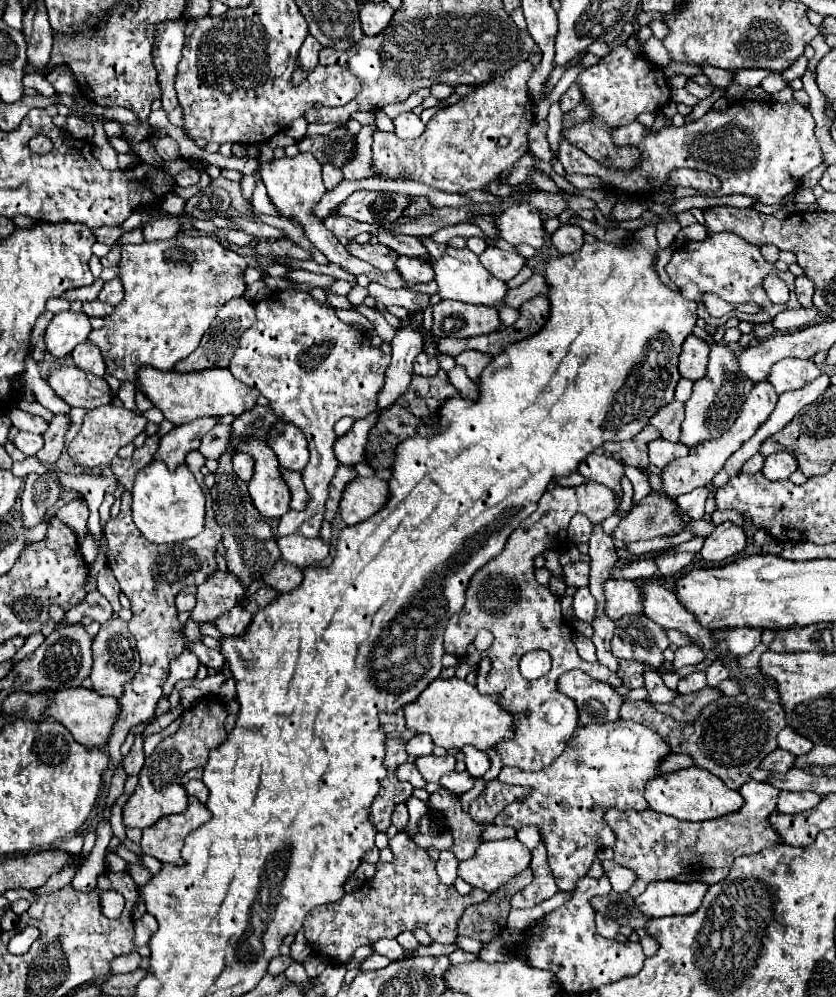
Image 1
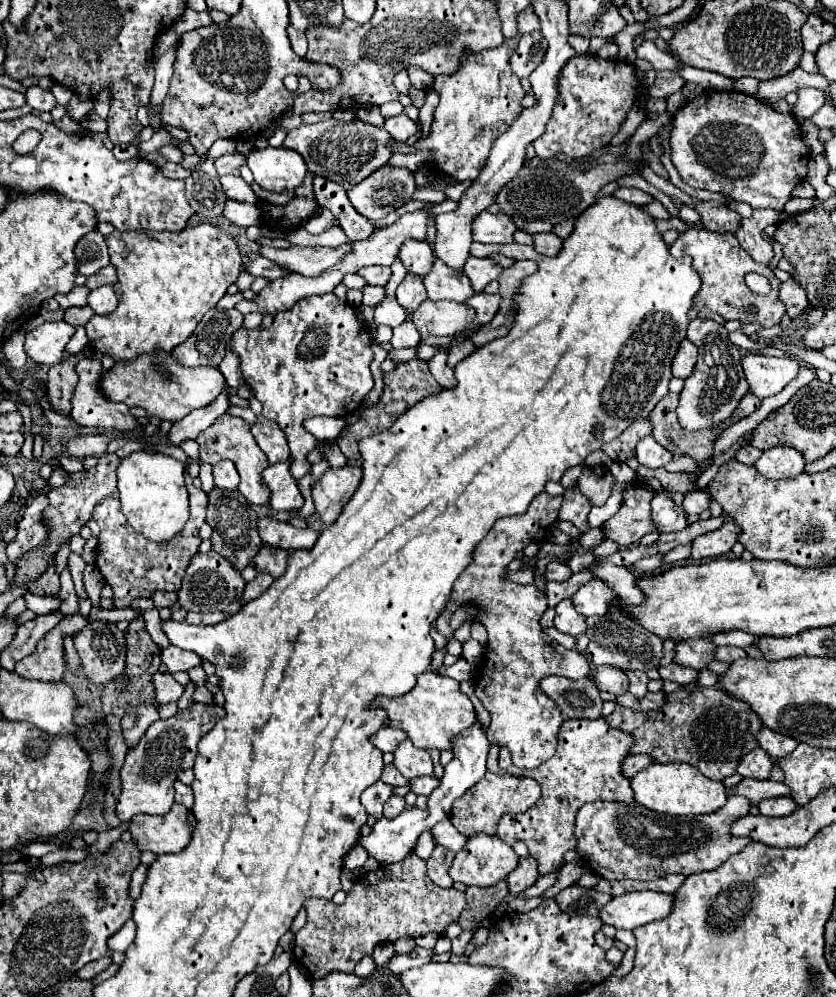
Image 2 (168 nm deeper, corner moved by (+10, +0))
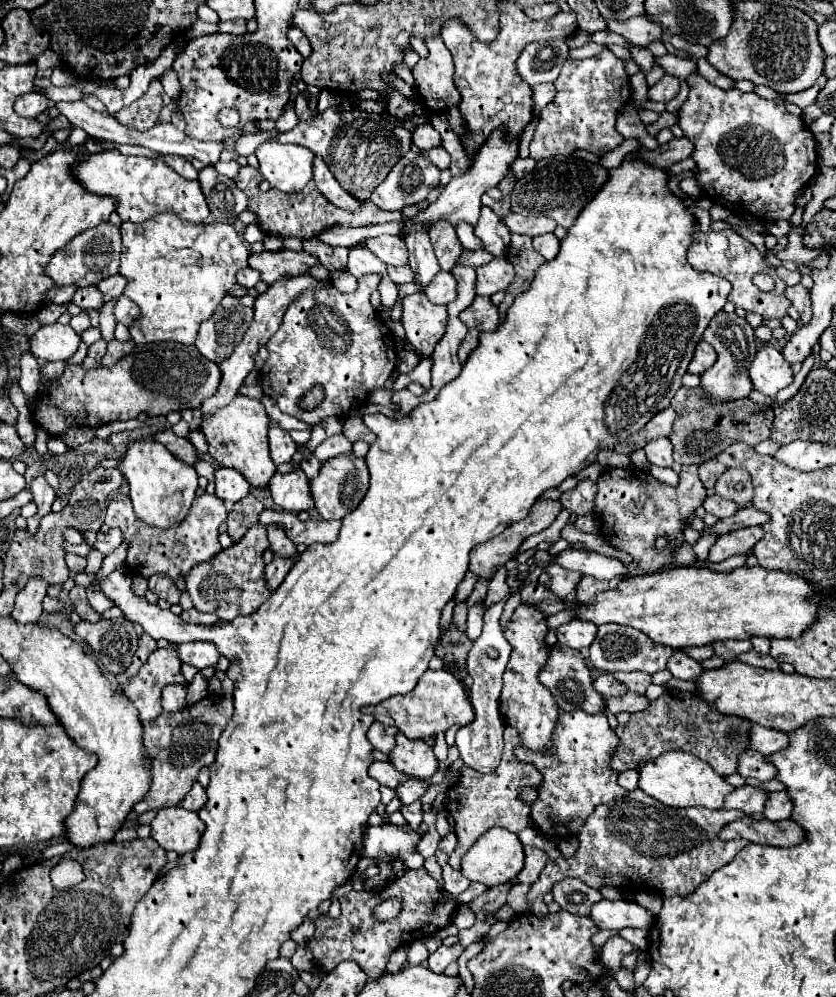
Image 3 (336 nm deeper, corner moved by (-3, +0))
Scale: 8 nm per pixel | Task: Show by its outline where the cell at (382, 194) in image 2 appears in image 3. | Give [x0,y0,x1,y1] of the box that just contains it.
[370,150,440,210]

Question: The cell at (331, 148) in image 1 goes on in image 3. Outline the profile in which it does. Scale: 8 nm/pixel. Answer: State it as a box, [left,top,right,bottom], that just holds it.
[274,108,412,202]

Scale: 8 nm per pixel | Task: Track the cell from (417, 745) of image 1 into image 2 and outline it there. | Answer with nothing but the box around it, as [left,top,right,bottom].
[371,726,405,752]

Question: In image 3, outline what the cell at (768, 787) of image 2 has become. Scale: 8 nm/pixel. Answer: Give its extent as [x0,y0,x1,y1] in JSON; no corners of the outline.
[724,784,768,816]

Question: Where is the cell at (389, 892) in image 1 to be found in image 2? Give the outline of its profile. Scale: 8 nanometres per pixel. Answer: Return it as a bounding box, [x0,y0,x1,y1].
[293,852,465,978]

